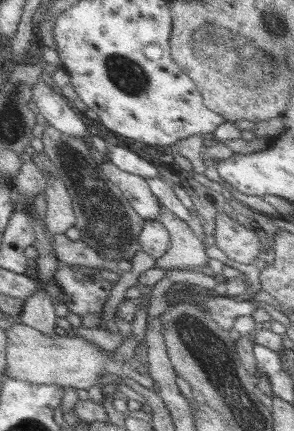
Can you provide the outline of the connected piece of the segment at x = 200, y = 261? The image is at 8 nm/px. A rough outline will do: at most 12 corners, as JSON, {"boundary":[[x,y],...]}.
{"boundary":[[160,204],[168,249],[164,270],[206,267],[205,247],[184,221]]}

